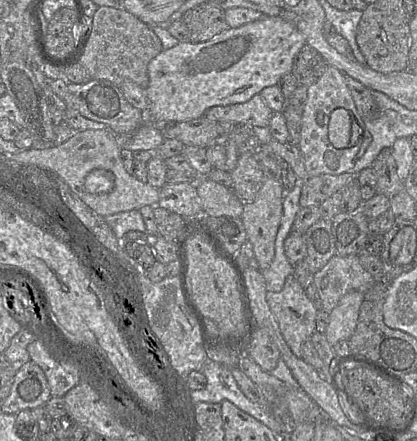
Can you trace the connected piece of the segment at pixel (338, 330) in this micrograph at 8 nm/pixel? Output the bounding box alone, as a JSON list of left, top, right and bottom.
[325,291,364,345]

